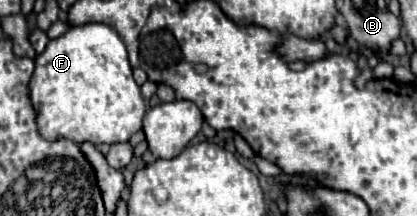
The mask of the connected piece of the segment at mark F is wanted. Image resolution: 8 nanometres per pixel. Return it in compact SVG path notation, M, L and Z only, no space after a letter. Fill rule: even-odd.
M88 23L70 27L64 35L52 39L46 49L36 57L36 69L32 73L30 101L36 111L36 125L46 141L72 139L76 143L120 143L128 141L136 131L142 129L144 99L140 87L132 79L132 67L128 63L126 45L120 35L102 23Z

